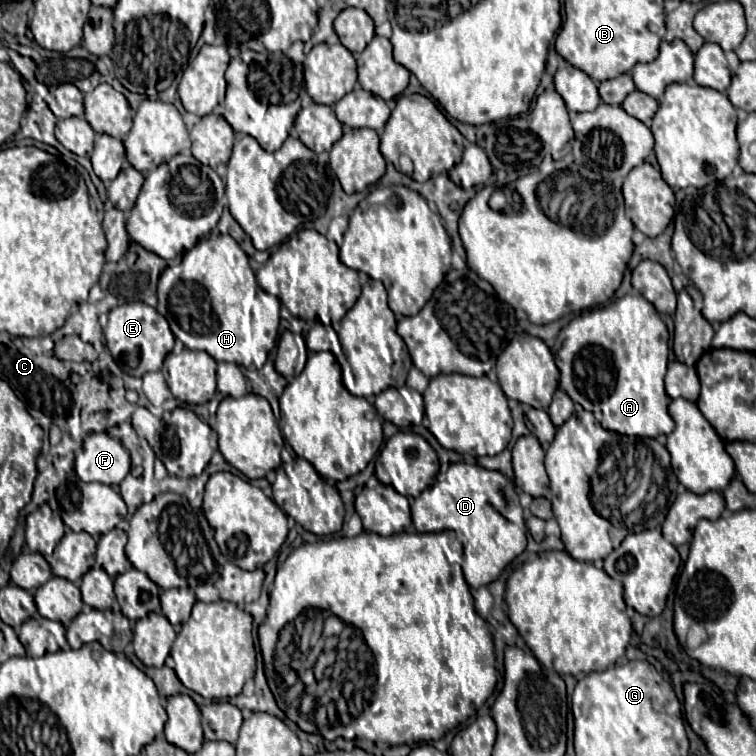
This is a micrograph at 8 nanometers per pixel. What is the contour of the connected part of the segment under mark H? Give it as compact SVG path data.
M231 236L199 240L193 250L185 252L179 266L167 268L161 274L157 286L157 299L156 310L167 319L175 338L179 338L189 350L203 350L211 354L215 360L233 362L245 366L247 370L259 370L267 360L267 354L277 344L281 303L275 296L264 292L261 294L256 276L249 268L249 256Z

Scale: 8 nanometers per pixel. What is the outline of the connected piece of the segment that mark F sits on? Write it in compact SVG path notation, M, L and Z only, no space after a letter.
M89 434L75 458L75 472L83 482L119 484L131 468L129 452L109 434Z

